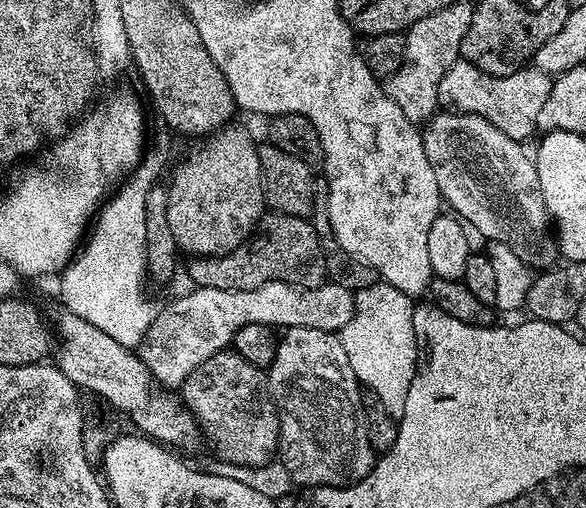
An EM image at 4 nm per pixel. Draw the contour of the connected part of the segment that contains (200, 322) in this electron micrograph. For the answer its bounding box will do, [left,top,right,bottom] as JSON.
[142,281,356,389]

